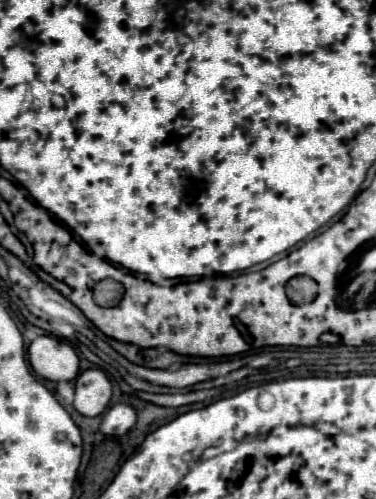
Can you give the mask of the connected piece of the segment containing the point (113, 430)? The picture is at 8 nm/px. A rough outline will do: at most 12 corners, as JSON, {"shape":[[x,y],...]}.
{"shape":[[114,404],[100,422],[106,436],[122,436],[136,422],[128,404]]}

